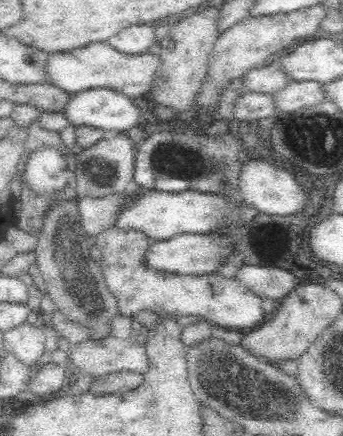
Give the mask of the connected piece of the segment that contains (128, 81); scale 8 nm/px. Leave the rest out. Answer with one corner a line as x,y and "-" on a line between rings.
98,41
70,52
46,53
44,76
46,82
58,86
69,95
81,90
110,89
133,99
147,95
156,64
157,55
152,53
126,55
116,52
107,42

